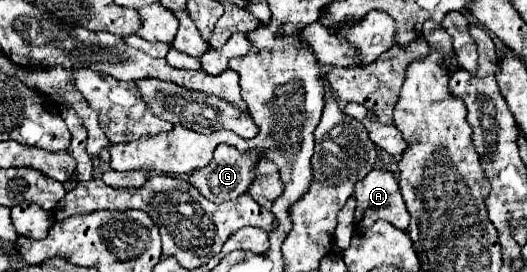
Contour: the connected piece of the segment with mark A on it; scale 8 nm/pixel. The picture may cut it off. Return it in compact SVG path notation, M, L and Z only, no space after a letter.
M373 169L365 179L353 187L357 199L355 221L361 227L371 227L375 221L385 219L401 231L409 227L409 213L403 203L401 189L391 171Z

